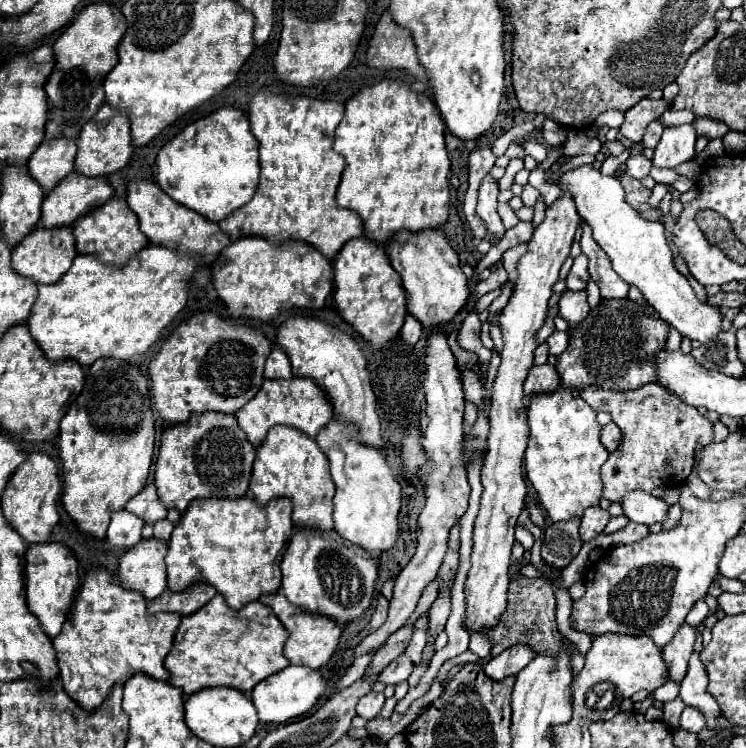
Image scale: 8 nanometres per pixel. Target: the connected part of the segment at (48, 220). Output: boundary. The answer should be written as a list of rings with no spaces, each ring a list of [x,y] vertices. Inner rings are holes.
[[[72,171],[56,189],[50,189],[42,203],[44,227],[72,225],[82,213],[100,207],[114,195],[114,189],[106,177],[84,177]]]

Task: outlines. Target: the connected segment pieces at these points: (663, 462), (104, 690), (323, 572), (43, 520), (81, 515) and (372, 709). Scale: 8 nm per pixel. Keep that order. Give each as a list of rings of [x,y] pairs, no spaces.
[[[660,383],[644,385],[634,391],[604,391],[596,387],[588,387],[580,391],[580,397],[594,409],[594,411],[606,411],[612,415],[612,421],[622,431],[622,441],[614,453],[610,453],[608,461],[602,465],[602,481],[604,481],[604,497],[610,503],[622,503],[622,497],[626,497],[632,491],[644,491],[652,493],[656,487],[684,485],[686,477],[692,471],[694,465],[694,447],[696,443],[708,445],[712,441],[712,423],[698,413],[698,409],[684,405],[678,397],[672,397],[668,389]]]
[[[104,567],[88,569],[80,583],[78,593],[76,593],[72,613],[68,613],[68,619],[62,625],[62,631],[52,639],[64,691],[80,707],[84,707],[86,711],[92,711],[108,697],[108,691],[114,683],[124,683],[130,675],[134,675],[138,671],[142,671],[154,679],[166,681],[168,671],[164,669],[164,657],[168,655],[168,651],[172,647],[172,639],[174,639],[178,625],[180,625],[180,615],[176,615],[176,613],[148,615],[144,595],[140,591],[124,589],[120,583],[116,583],[116,579]]]
[[[296,527],[284,551],[282,563],[282,593],[294,605],[332,617],[346,625],[358,619],[372,603],[374,581],[378,577],[376,559],[368,559],[368,551],[352,545],[334,529],[318,531],[312,527]]]
[[[30,453],[24,465],[20,465],[20,469],[16,469],[12,479],[8,481],[8,487],[2,495],[4,517],[28,545],[48,541],[54,525],[60,521],[58,515],[60,493],[62,493],[62,481],[58,465],[46,453]]]
[[[116,359],[96,361],[86,369],[84,389],[72,401],[64,419],[60,421],[60,459],[64,477],[62,503],[68,515],[78,523],[80,531],[86,531],[98,539],[106,537],[110,515],[122,509],[126,501],[146,485],[152,455],[154,455],[154,415],[148,379],[142,375],[140,367],[130,361],[116,361]]]
[[[368,693],[368,695],[364,695],[364,697],[358,701],[356,713],[358,713],[360,717],[364,717],[364,719],[374,719],[374,717],[380,715],[380,709],[384,707],[384,701],[386,701],[384,693]]]

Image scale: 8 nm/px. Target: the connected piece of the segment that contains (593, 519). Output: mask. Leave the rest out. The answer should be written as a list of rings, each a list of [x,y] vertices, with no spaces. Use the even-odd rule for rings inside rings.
[[[600,507],[586,509],[584,515],[582,515],[582,519],[580,519],[580,539],[584,543],[596,539],[604,531],[604,527],[606,527],[608,521],[610,521],[608,511],[604,511]]]

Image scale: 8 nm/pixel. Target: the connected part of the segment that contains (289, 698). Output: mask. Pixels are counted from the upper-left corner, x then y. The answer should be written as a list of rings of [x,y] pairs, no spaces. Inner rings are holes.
[[[288,665],[280,673],[274,673],[272,677],[266,677],[252,689],[252,703],[258,711],[258,717],[262,723],[284,723],[288,719],[306,715],[318,697],[324,693],[324,681],[318,671],[308,669],[308,667],[298,667],[298,665]]]

